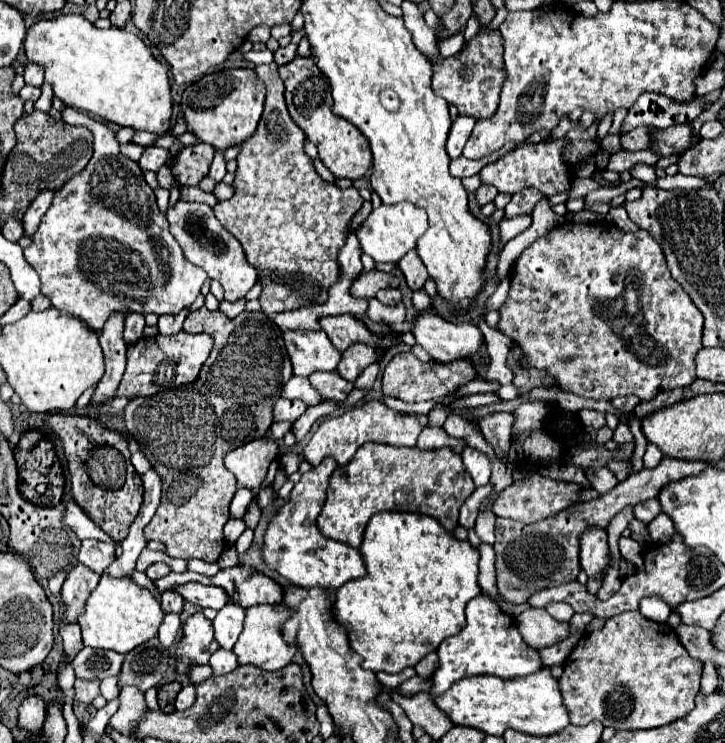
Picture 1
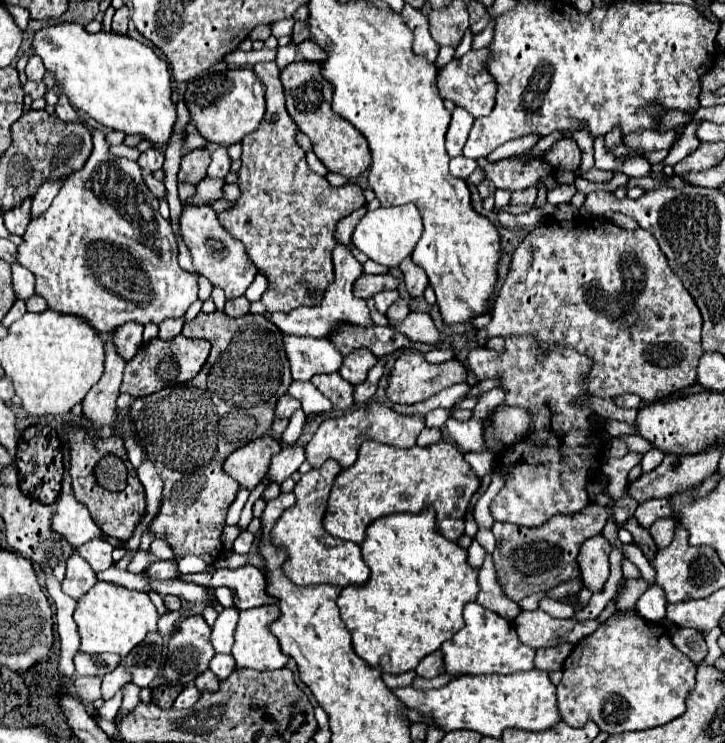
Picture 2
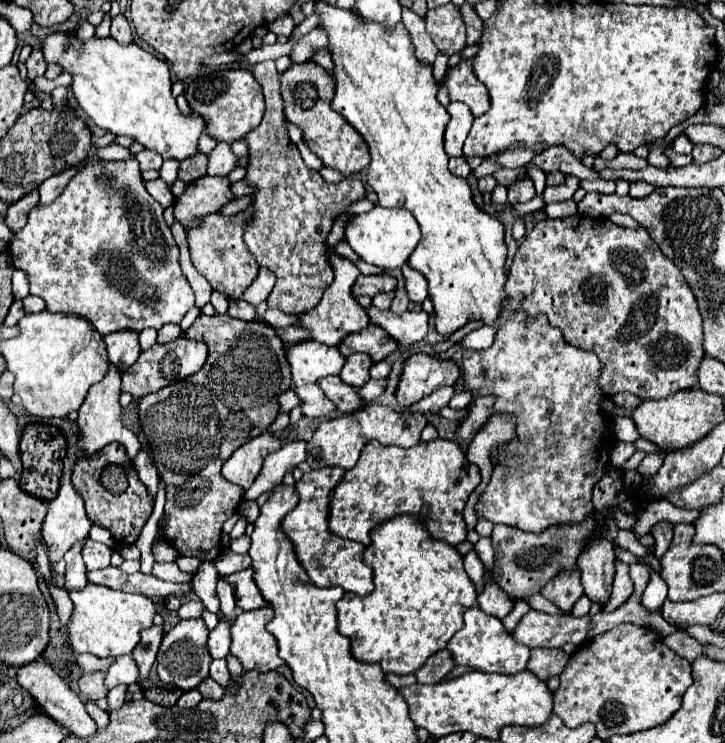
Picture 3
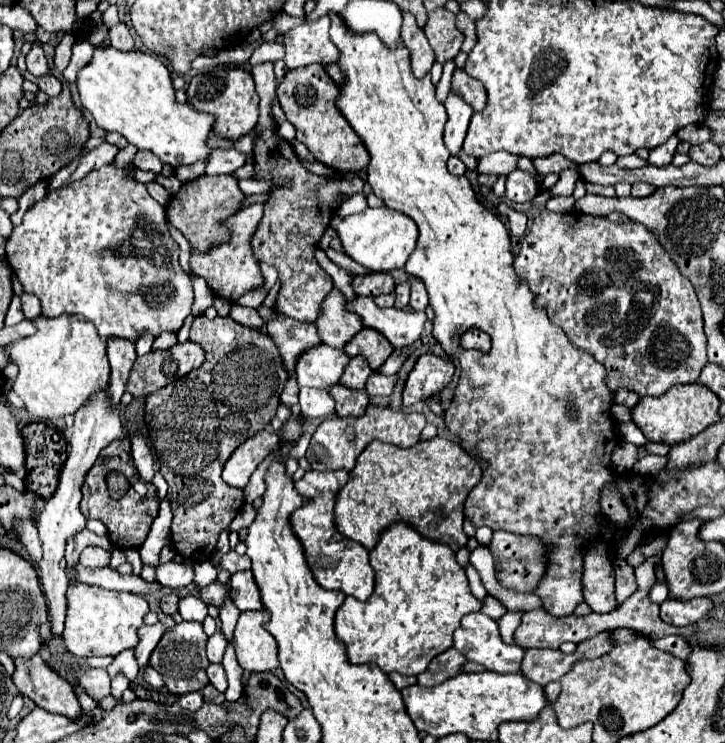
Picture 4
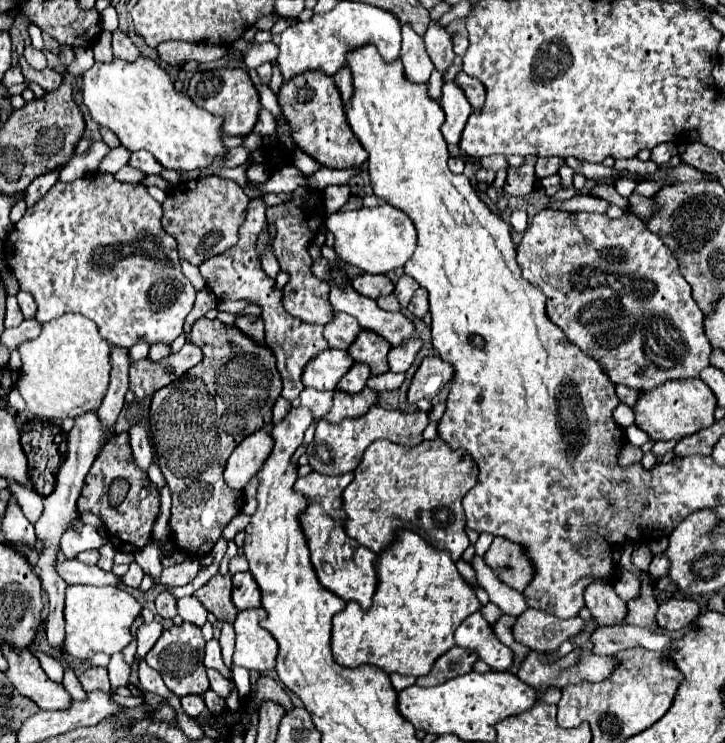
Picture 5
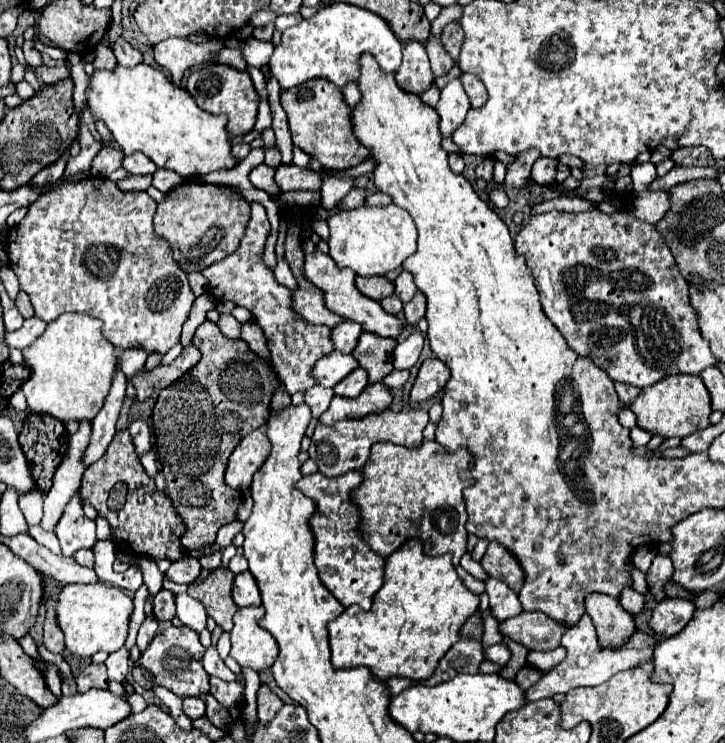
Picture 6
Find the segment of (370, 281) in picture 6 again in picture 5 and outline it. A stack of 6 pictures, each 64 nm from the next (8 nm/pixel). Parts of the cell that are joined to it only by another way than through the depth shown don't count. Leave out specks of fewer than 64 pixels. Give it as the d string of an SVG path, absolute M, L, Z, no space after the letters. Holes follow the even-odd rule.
M362 274L362 276L354 276L352 278L352 288L368 298L378 298L378 296L386 296L394 292L394 284L388 276L384 274Z

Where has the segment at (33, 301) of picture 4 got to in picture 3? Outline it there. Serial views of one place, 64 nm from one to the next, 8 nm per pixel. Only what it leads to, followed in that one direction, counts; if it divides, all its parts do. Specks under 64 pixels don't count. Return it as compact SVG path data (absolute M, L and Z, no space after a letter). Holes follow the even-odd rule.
M28 295L22 302L24 302L24 308L26 308L28 314L30 314L30 312L42 312L42 310L45 310L46 308L44 300L38 298L38 296Z

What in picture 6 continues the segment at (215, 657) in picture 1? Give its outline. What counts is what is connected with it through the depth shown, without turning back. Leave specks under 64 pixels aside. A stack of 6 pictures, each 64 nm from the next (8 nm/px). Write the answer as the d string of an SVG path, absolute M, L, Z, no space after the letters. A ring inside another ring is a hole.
M210 676L210 692L218 702L222 702L226 708L230 708L230 706L242 702L244 688L238 682L224 682L216 676Z

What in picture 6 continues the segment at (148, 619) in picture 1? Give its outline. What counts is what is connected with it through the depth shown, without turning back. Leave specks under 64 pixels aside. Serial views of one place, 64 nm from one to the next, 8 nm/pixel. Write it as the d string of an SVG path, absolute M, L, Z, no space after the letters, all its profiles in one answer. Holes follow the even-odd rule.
M98 582L98 584L68 584L60 592L60 602L58 602L58 608L56 608L60 628L66 636L68 652L74 654L74 656L80 656L80 658L90 658L92 654L96 654L100 650L104 650L108 654L120 650L126 642L126 636L128 636L128 622L130 622L132 610L134 610L134 602L122 588L110 586L110 584L104 584L104 582Z

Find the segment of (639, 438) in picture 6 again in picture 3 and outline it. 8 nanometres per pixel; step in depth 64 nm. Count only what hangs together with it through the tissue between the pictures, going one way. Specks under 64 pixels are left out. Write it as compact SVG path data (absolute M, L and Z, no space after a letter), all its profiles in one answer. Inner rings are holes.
M618 418L618 420L614 420L612 430L614 430L614 436L618 440L624 440L624 442L634 442L634 440L640 438L640 434L638 434L632 418Z

